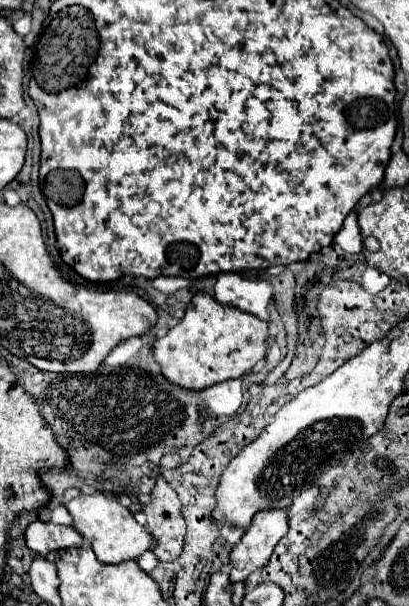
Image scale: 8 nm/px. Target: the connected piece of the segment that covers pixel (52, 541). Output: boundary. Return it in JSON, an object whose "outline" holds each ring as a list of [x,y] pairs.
{"outline":[[[42,521],[30,523],[24,537],[26,537],[26,545],[42,557],[46,557],[48,553],[58,551],[58,549],[82,545],[82,537],[80,537],[80,533],[76,533],[74,527],[42,523]]]}

